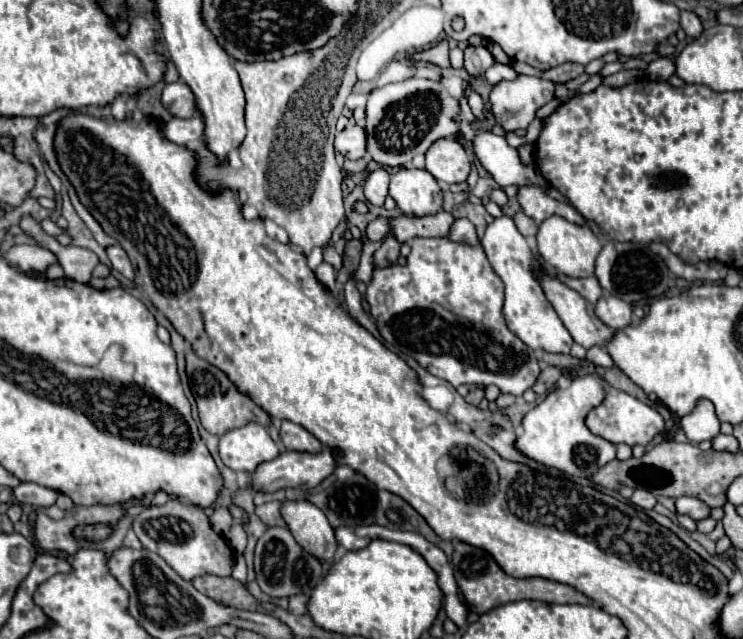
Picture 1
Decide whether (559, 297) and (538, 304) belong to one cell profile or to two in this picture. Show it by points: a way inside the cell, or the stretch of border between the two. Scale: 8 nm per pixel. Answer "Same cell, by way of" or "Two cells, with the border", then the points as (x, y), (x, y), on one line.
Two cells, with the border (557, 277), (541, 275), (540, 282), (546, 293), (546, 298), (548, 298), (554, 310), (558, 313), (562, 324), (564, 324), (575, 343)

